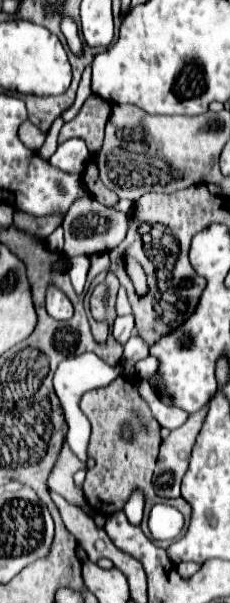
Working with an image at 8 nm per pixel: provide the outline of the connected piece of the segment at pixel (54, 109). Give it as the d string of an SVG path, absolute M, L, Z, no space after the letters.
M85 49L83 55L83 65L79 65L79 61L73 57L73 53L69 53L71 59L71 67L73 67L73 81L71 87L61 95L61 97L33 97L33 95L23 95L25 103L27 103L27 111L29 111L29 121L35 123L41 131L47 131L51 127L51 123L65 111L71 107L73 99L75 99L75 91L81 79L81 73L87 65L93 63L95 55L89 55L89 49Z

